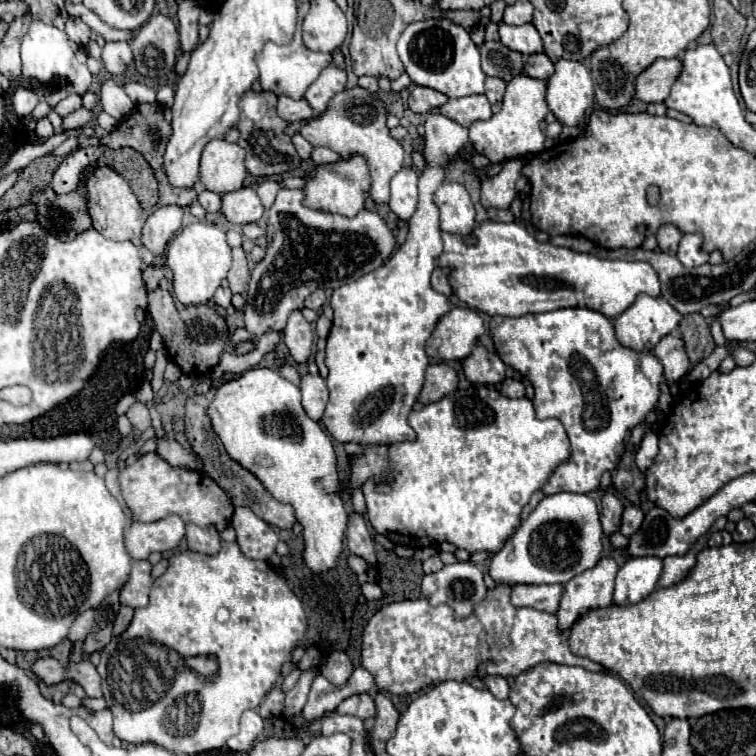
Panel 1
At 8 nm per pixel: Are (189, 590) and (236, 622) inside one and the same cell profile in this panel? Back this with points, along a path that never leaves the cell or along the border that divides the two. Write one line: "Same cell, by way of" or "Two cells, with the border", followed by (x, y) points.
Same cell, by way of (237, 604)

